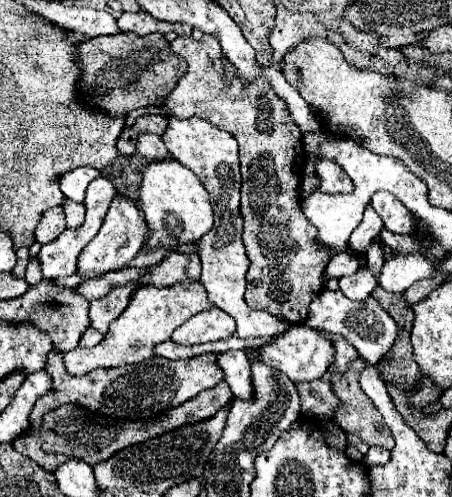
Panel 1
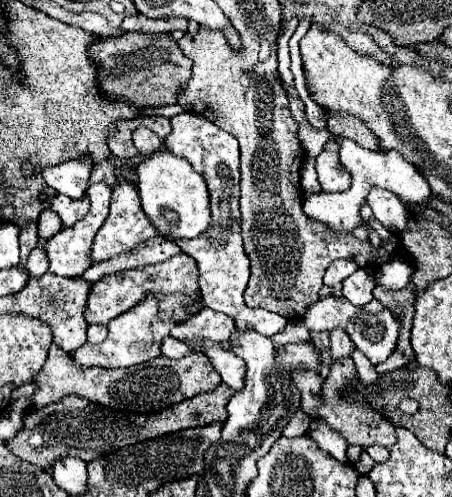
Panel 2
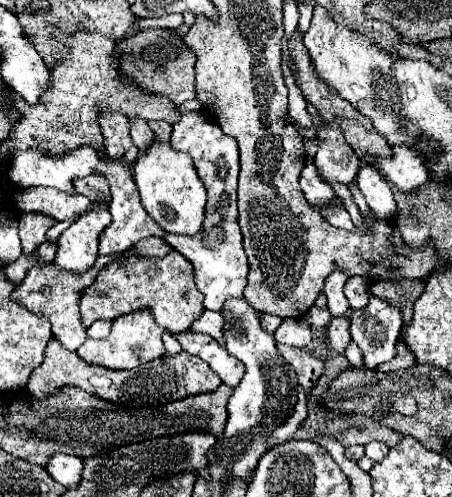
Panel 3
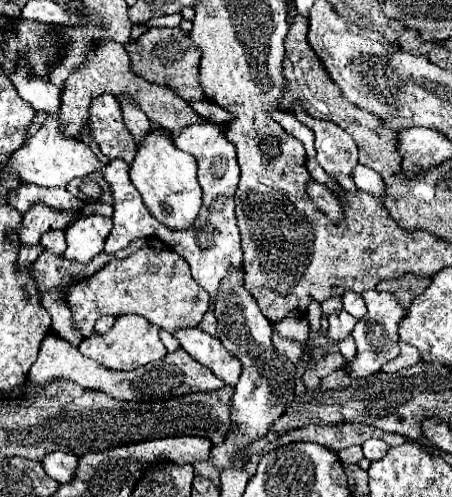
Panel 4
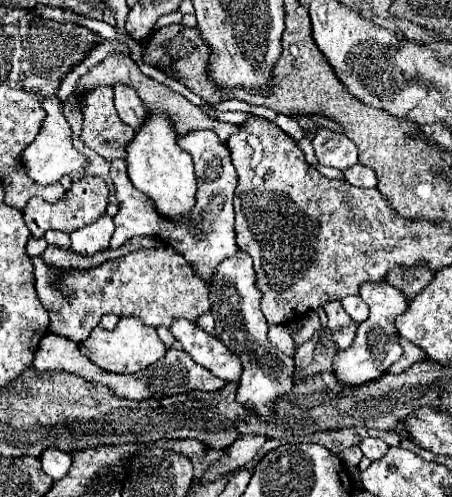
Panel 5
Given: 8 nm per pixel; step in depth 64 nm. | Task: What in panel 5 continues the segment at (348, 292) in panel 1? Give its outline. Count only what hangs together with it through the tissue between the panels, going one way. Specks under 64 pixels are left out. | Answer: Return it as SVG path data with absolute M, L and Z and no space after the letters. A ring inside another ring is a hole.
M346 296L342 300L342 304L344 304L344 310L350 314L350 318L354 322L360 324L360 322L364 322L368 318L368 306L364 304L364 300L360 296Z

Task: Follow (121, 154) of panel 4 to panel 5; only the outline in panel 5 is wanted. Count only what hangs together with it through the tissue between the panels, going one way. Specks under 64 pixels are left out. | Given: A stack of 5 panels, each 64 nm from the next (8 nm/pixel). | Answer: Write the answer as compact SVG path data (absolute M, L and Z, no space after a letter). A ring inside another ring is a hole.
M100 86L92 92L88 92L84 98L82 98L82 116L84 116L84 126L82 126L82 134L80 134L80 140L90 146L94 152L98 152L104 160L112 162L116 159L125 159L126 144L128 140L132 140L134 136L134 130L128 128L128 124L124 124L120 118L118 118L118 112L114 108L114 100L112 100L112 88L110 86Z

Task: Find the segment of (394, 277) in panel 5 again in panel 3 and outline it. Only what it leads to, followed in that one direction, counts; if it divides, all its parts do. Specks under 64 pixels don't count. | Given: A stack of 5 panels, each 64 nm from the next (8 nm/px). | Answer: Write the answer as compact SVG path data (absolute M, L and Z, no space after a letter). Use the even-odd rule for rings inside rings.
M402 280L402 282L376 282L370 286L370 292L382 300L388 300L392 306L402 310L404 322L412 318L412 306L418 296L424 292L424 280Z

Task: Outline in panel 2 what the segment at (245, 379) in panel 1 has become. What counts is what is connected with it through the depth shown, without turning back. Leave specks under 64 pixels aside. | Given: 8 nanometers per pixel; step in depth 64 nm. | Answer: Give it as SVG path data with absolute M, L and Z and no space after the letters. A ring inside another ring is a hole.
M184 340L184 342L192 350L198 350L204 356L208 356L208 360L214 366L214 370L222 376L224 384L232 386L234 390L240 390L244 386L246 364L234 352L228 352L228 350L220 348L220 344L216 344L212 340ZM230 380L234 380L234 382L230 382Z

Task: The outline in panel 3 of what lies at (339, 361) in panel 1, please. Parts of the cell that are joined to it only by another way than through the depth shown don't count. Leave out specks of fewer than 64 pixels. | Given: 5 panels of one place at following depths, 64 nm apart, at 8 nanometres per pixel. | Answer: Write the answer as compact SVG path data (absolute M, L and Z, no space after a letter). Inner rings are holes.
M334 316L330 320L326 336L328 336L332 350L342 354L344 348L348 346L348 342L350 342L350 320L348 320L348 316Z

